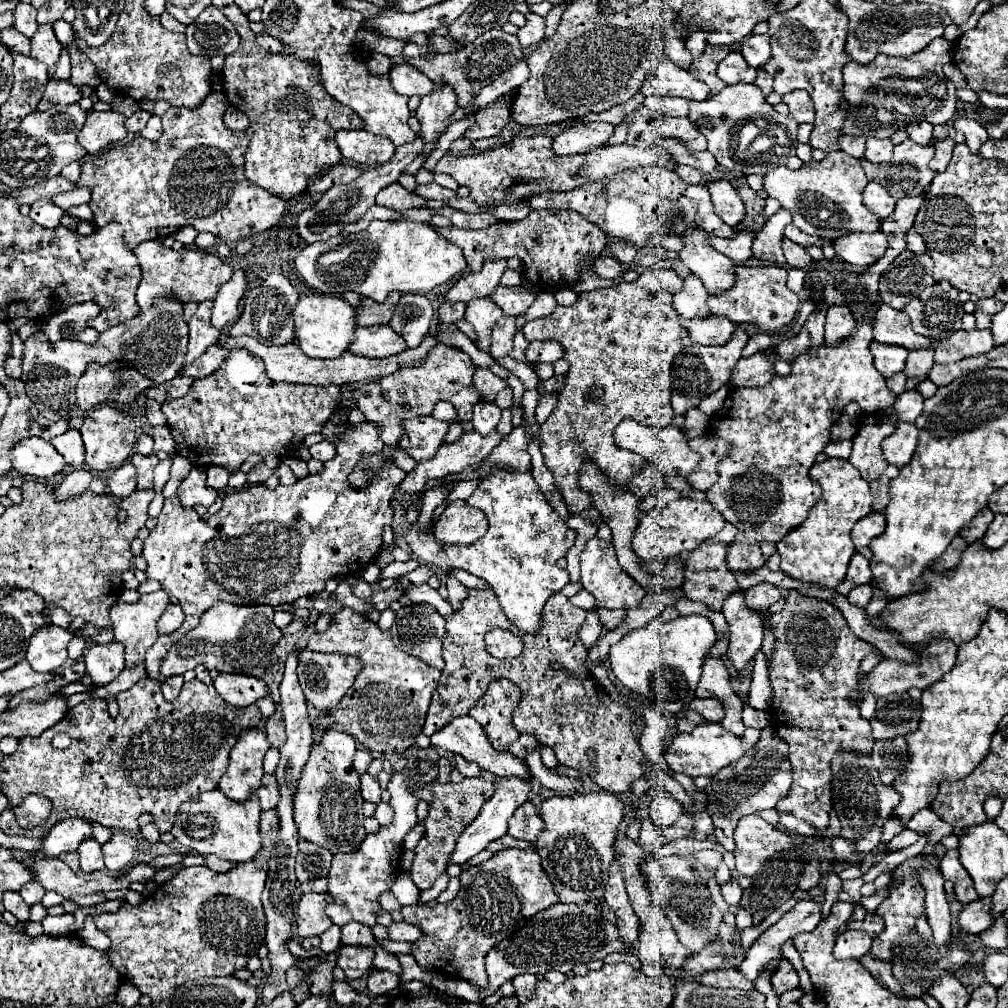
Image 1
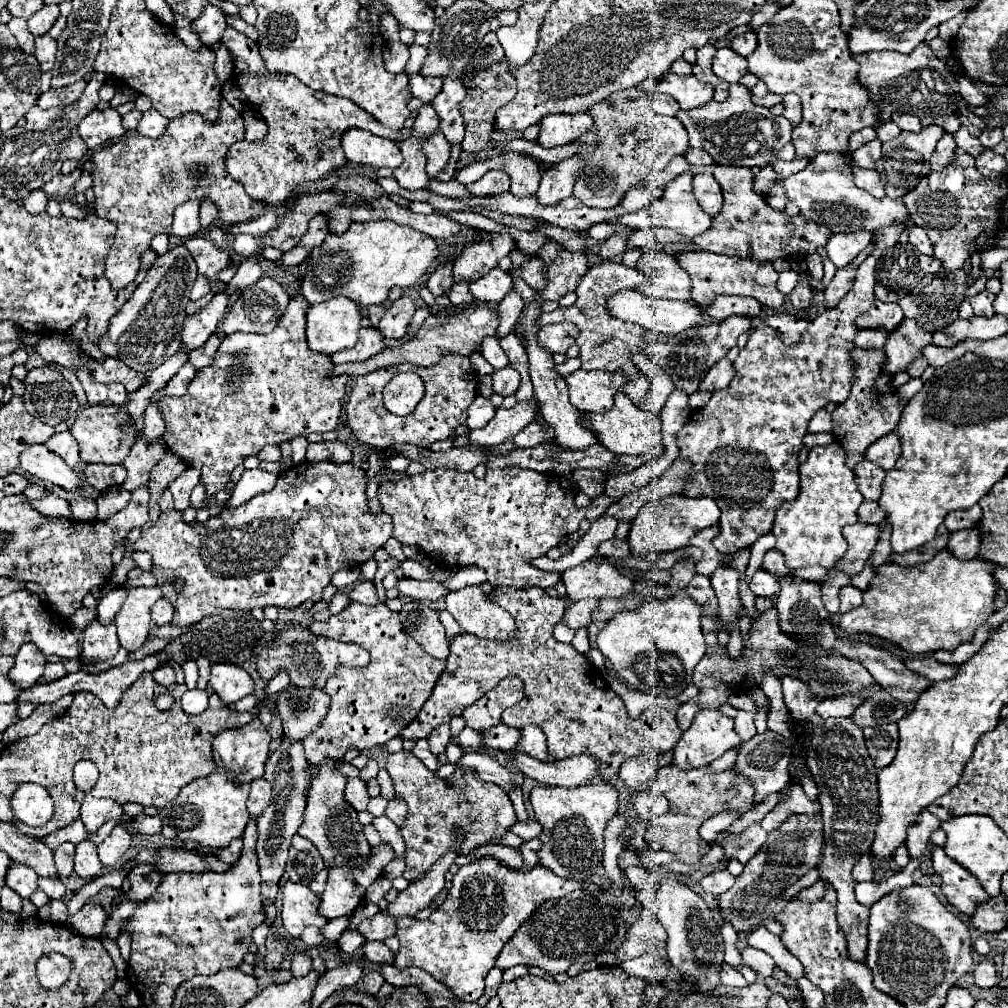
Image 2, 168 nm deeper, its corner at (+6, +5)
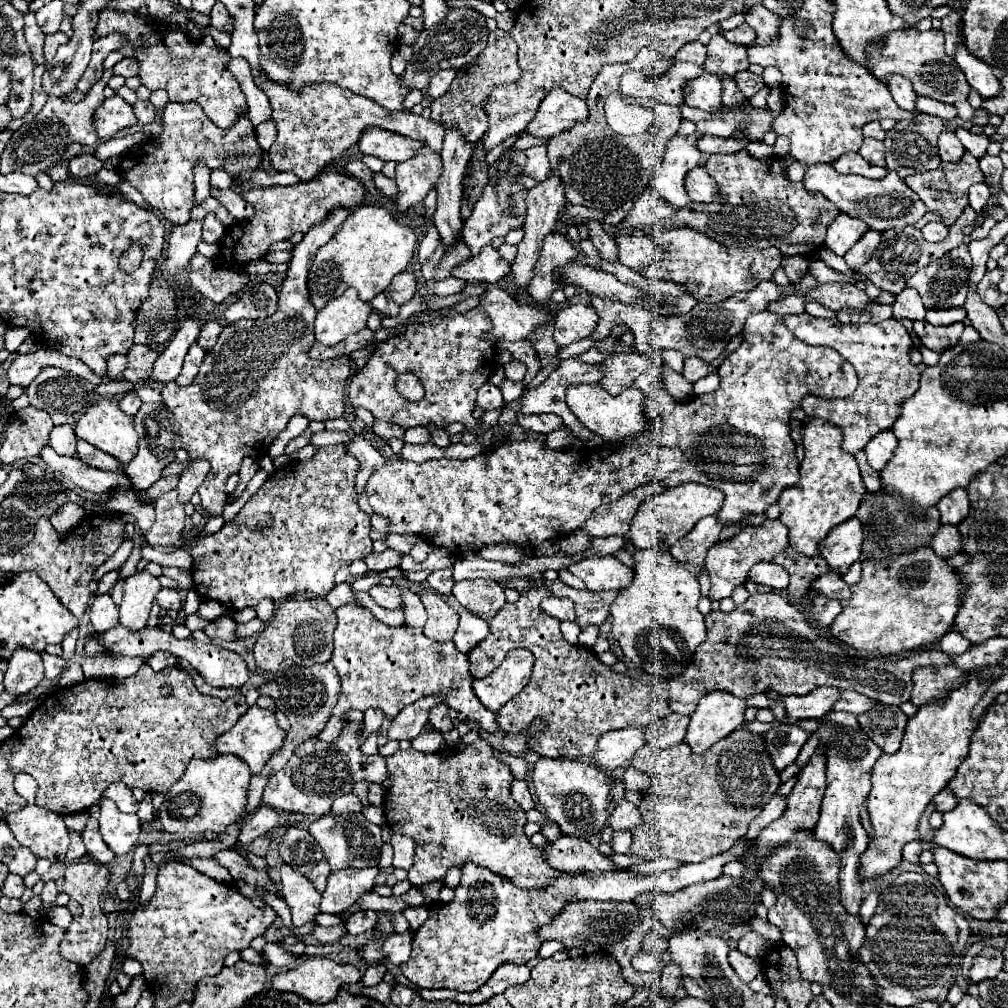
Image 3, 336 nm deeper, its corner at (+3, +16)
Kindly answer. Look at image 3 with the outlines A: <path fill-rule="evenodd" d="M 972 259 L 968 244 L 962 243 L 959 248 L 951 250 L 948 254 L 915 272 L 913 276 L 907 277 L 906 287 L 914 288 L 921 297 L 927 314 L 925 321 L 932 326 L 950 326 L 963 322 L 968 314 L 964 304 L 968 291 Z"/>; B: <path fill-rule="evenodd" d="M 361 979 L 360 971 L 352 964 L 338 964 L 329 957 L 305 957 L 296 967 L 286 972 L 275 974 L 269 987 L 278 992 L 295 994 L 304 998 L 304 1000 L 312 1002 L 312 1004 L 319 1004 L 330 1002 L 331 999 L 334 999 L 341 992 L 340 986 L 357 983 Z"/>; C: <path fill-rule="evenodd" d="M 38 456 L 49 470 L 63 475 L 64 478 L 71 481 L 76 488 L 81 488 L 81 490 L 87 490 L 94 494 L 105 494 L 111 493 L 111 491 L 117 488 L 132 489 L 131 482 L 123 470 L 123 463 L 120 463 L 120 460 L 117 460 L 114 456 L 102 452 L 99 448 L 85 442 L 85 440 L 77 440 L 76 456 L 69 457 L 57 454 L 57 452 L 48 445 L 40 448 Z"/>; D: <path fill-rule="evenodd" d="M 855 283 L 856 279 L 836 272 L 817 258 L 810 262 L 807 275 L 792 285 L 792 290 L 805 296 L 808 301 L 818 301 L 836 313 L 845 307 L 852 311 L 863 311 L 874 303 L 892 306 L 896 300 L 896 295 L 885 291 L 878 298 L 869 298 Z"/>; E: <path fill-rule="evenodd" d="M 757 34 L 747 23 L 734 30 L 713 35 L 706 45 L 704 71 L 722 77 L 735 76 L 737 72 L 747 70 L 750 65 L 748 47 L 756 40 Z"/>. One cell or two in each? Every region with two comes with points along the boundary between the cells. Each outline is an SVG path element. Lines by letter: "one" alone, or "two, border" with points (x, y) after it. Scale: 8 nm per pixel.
A: two, border (963, 307), (955, 306), (944, 310), (927, 310)
B: one
C: two, border (75, 456), (84, 463), (98, 469), (106, 471), (122, 470)
D: two, border (808, 273), (820, 282), (850, 282), (854, 285)
E: two, border (721, 35), (732, 43), (741, 43), (747, 47)

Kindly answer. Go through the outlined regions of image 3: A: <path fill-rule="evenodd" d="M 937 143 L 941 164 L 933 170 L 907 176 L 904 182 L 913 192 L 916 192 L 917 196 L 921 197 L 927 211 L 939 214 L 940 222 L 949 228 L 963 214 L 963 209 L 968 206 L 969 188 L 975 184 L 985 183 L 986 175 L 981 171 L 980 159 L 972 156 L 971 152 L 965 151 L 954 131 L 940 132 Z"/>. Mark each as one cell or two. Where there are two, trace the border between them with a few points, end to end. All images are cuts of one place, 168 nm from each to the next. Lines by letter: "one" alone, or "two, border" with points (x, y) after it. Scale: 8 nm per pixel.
A: two, border (965, 151), (956, 161), (942, 161)

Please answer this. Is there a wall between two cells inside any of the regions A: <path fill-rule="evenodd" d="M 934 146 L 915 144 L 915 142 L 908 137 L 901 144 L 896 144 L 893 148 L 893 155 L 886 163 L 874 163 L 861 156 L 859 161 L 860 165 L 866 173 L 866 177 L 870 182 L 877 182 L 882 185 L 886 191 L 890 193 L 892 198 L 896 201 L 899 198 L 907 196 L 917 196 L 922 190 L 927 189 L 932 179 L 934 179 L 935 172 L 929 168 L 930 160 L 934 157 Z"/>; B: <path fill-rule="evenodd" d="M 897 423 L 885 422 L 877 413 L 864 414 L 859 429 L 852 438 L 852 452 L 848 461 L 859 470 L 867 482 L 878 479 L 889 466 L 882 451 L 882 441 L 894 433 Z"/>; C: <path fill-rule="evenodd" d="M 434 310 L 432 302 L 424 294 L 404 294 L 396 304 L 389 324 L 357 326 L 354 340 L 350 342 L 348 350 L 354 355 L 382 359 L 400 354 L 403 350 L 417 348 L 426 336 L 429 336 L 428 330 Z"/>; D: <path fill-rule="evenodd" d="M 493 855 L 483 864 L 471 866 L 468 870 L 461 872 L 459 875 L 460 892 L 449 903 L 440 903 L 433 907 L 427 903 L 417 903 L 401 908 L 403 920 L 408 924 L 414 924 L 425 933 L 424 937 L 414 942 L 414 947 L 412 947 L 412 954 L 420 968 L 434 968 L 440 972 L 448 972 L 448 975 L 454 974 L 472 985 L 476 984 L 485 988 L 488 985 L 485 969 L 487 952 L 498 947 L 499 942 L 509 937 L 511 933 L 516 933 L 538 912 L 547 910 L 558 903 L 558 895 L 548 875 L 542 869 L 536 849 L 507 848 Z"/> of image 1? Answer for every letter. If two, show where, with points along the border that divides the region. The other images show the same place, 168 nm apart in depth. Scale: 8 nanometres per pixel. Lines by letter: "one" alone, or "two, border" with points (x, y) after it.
A: one
B: one
C: two, border (389, 324), (404, 340), (407, 348)
D: one

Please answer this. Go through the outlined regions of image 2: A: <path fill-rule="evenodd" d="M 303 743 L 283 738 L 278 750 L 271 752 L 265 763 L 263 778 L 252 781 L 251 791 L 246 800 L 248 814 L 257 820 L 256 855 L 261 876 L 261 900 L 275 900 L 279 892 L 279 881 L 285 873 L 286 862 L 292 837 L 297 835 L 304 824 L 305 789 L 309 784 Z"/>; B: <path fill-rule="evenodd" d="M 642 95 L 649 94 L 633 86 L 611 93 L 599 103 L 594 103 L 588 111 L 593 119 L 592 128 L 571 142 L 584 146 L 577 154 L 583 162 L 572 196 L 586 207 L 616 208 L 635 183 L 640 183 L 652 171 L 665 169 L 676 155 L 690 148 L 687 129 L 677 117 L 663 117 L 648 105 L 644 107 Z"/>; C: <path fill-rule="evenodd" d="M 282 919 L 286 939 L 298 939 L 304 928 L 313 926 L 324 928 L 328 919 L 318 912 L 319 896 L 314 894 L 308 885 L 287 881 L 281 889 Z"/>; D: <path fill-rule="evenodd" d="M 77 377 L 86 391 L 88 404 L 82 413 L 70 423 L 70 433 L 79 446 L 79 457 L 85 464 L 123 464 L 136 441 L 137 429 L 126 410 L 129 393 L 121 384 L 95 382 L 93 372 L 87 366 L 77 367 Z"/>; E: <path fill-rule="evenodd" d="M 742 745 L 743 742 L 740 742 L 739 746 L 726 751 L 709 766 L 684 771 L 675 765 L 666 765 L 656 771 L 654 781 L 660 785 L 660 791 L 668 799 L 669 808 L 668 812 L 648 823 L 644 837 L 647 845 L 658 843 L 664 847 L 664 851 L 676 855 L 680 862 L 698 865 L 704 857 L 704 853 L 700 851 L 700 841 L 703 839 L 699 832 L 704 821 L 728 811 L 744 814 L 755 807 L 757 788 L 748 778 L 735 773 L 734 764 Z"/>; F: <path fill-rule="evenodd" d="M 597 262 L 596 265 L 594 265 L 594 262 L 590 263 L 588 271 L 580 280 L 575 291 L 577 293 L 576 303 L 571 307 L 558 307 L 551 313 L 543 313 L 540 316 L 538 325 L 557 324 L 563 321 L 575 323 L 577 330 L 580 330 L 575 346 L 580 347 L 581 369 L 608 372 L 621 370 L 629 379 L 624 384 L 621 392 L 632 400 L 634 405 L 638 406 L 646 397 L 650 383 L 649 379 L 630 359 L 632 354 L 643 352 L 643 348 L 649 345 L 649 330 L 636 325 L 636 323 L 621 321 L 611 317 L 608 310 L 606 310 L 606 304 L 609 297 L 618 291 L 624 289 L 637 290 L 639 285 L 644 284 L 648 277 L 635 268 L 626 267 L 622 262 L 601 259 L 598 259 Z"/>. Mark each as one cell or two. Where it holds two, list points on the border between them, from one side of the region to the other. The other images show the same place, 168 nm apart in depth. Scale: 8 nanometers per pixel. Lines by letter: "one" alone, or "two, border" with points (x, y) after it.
A: two, border (263, 778), (271, 785), (271, 799), (263, 813), (256, 819)
B: one
C: one
D: two, border (87, 405), (111, 403), (124, 406)
E: two, border (709, 765), (717, 773), (733, 765)
F: one

